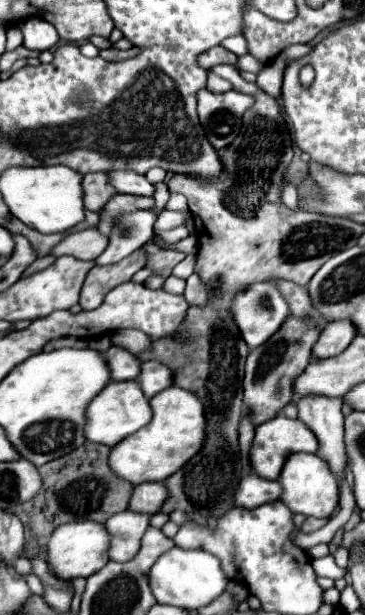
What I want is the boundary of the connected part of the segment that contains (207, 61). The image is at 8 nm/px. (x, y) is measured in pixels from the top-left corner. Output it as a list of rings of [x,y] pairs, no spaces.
[[[218,46],[218,48],[212,48],[212,50],[204,52],[204,54],[200,54],[198,62],[200,62],[202,68],[208,70],[208,68],[212,68],[212,66],[216,66],[216,64],[236,66],[236,64],[238,64],[238,58],[236,58],[236,54],[232,54],[232,52],[228,52],[226,48]]]

